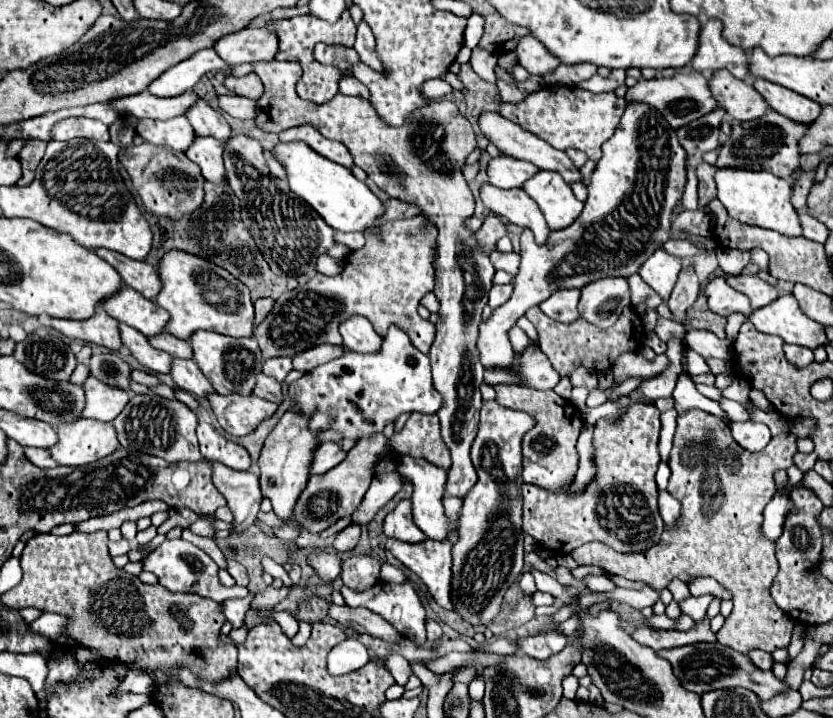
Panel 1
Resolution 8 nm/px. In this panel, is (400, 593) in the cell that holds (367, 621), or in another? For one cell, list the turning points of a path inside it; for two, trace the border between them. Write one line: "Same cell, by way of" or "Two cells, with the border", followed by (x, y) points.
Two cells, with the border (346, 605), (352, 608), (367, 608), (379, 614), (392, 624), (402, 634), (403, 638)

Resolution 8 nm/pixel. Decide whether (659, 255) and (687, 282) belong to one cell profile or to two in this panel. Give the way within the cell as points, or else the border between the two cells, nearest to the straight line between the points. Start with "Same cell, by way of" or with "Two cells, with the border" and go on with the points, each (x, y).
Two cells, with the border (666, 303), (670, 299), (670, 294), (672, 293), (675, 283), (677, 282), (679, 273), (682, 271), (682, 268), (685, 264)

